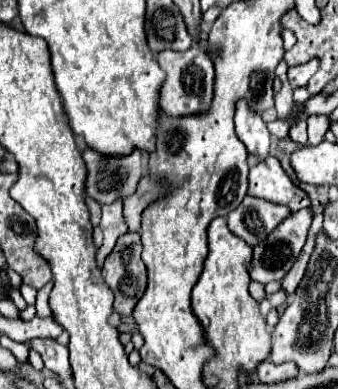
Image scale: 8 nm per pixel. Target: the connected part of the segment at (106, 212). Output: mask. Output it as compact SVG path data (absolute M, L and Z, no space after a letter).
M117 200L109 206L101 206L101 230L103 230L103 246L97 250L95 258L97 258L97 266L103 266L105 256L113 250L115 242L119 236L123 236L127 232L127 226L123 222L123 202Z

